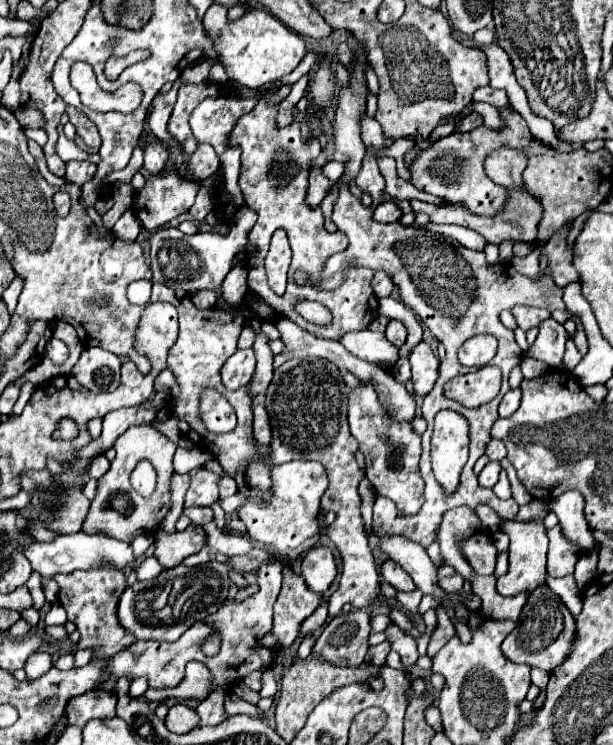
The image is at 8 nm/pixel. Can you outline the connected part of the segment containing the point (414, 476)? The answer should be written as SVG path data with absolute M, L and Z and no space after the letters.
M359 386L349 392L349 426L351 434L359 442L359 450L367 460L367 478L375 492L395 502L397 510L405 516L413 516L423 506L425 482L419 474L421 438L413 432L409 422L393 422L387 412L379 406L377 394L371 386Z

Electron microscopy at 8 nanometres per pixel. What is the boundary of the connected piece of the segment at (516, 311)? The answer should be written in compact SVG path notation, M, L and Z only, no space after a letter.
M517 306L511 310L511 314L515 316L519 328L523 328L525 332L537 324L541 324L545 318L549 318L549 310L539 310L539 308L525 308L525 306Z

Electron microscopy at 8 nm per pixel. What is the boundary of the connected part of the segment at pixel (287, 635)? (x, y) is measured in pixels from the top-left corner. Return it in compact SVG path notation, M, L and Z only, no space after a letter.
M283 564L283 588L273 614L273 636L283 648L295 642L299 636L299 624L321 606L321 600L323 596L309 590L303 576Z

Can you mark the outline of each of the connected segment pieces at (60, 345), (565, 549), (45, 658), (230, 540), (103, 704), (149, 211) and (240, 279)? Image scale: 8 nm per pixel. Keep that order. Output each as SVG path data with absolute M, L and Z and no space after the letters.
M51 338L51 340L47 342L45 356L47 356L53 364L61 366L61 364L69 358L69 348L67 348L65 342L61 342L61 340L57 340L57 338Z
M555 526L547 532L549 536L549 574L551 576L567 576L573 574L575 562L581 556L579 550L569 550L569 544L561 536L561 528Z
M35 652L27 658L25 662L25 672L27 672L27 678L33 680L33 678L39 678L43 676L45 672L49 672L49 668L53 666L51 662L51 654L47 652Z
M205 524L203 528L207 532L207 546L211 546L215 552L233 557L253 550L252 540L247 534L241 535L219 530L217 524Z
M93 688L81 696L75 696L65 706L67 722L83 728L93 718L113 718L117 698L113 692Z
M167 160L165 172L147 180L145 188L135 194L133 212L142 226L155 230L189 210L197 196L197 184L181 180L173 170L173 160Z
M243 263L231 269L222 285L222 298L234 307L238 307L248 291L247 268Z

